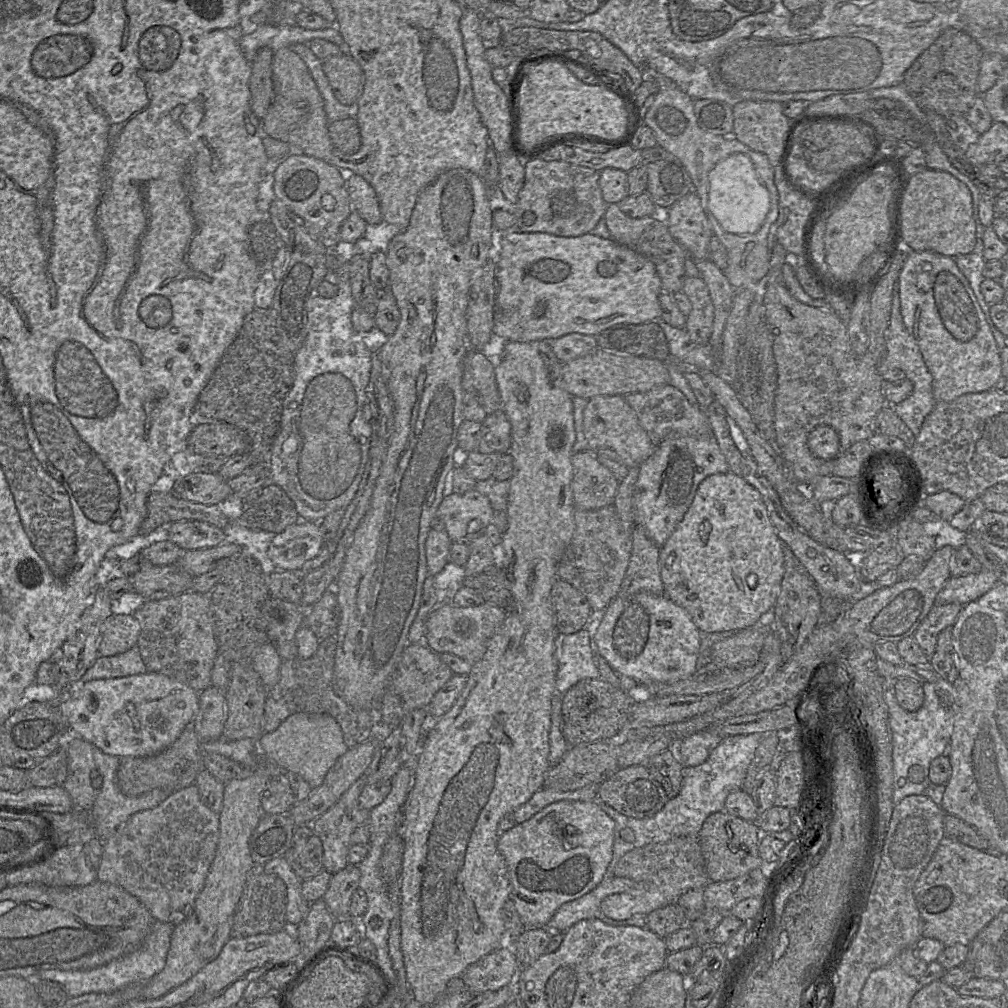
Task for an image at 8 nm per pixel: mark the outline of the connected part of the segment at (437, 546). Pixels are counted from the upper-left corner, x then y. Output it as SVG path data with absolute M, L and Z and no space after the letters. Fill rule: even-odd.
M435 521L425 542L428 575L435 575L444 568L448 562L451 544L452 541L444 525Z

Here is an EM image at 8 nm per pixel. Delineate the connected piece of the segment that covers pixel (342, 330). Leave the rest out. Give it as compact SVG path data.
M348 262L342 270L330 270L325 278L335 284L338 291L334 297L323 298L315 294L308 301L308 333L295 355L294 381L283 400L279 431L268 459L270 481L286 492L300 517L314 522L320 522L330 512L345 509L352 501L368 460L372 435L372 425L364 420L362 411L368 402L366 388L370 380L371 352L363 341L363 335L352 326L355 306Z

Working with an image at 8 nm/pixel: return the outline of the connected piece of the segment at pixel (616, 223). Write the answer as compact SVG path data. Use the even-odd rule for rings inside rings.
M608 204L604 218L612 240L643 255L656 267L662 290L668 294L682 292L686 276L685 261L688 252L671 236L665 222L652 217L631 218L625 215L617 204Z

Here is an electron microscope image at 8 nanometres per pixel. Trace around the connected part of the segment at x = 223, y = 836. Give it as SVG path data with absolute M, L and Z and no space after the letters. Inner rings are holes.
M260 757L260 760L261 762L253 769L250 776L230 780L224 785L223 805L219 812L219 841L215 858L205 879L204 887L195 899L192 912L186 919L175 925L163 969L145 983L142 989L142 999L144 1000L159 998L186 982L213 961L231 937L233 917L246 884L247 875L255 866L250 853L249 841L264 815L261 809L261 797L272 778L263 764L263 758Z

